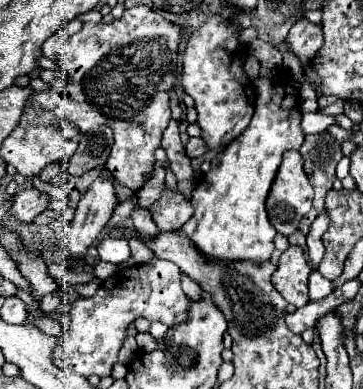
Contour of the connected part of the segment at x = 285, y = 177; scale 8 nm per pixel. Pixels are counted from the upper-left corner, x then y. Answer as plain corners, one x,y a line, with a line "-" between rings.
289,150
287,154
283,154
283,162
277,170
275,182
269,190
267,196
267,212
269,212
269,220
275,226
277,232
289,236
297,230
299,220
311,210
311,202
313,202
313,188
307,180
307,174
303,170
303,156
297,150

